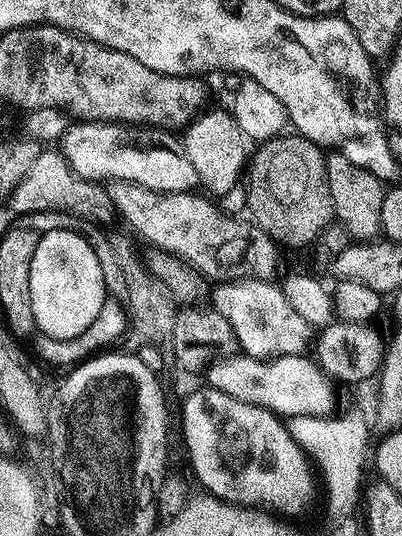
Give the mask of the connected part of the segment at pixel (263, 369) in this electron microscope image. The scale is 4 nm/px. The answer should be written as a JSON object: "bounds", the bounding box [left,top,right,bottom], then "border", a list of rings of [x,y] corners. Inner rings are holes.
{"bounds":[206,356,337,419],"border":[[[239,356],[224,357],[212,367],[210,365],[206,371],[206,374],[208,373],[207,384],[242,403],[268,409],[284,419],[302,415],[326,417],[335,410],[332,408],[336,405],[335,387],[337,386],[333,378],[329,377],[311,356],[271,359]]]}

